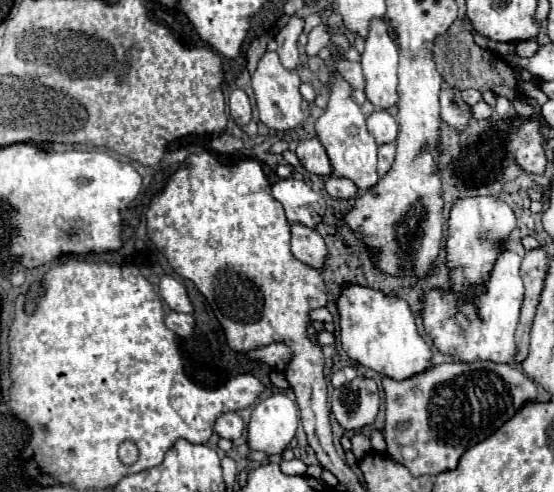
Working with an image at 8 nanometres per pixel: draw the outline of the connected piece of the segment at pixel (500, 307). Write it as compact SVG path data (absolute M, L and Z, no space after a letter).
M501 252L491 280L487 282L487 292L483 292L475 302L479 306L479 320L467 322L463 314L455 310L455 296L443 290L429 290L425 294L425 308L423 308L423 326L433 344L447 354L457 356L459 362L477 362L489 360L499 364L515 362L515 330L521 314L523 304L523 280L519 276L521 256L515 252Z

